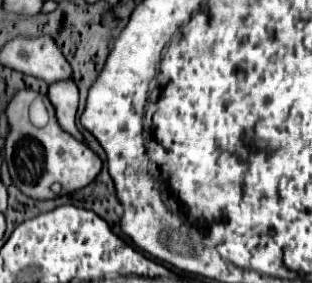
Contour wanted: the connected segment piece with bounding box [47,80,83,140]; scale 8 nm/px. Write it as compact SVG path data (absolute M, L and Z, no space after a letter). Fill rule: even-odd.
M59 80L49 84L49 92L47 92L53 108L55 108L55 116L59 126L69 132L71 136L75 136L77 140L83 140L83 136L79 134L77 126L75 126L75 114L77 114L77 104L79 104L79 90L75 86L73 80Z

